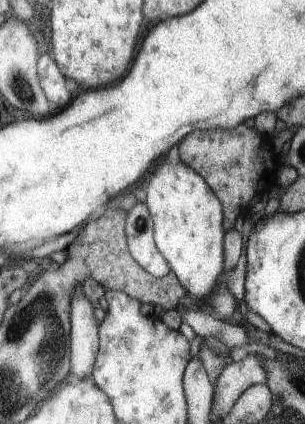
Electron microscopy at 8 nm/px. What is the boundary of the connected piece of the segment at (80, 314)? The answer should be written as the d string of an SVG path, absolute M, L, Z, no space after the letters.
M81 284L75 286L69 305L70 379L78 381L91 375L99 348L98 321L92 314L91 301L81 292Z

